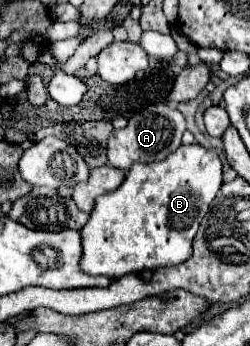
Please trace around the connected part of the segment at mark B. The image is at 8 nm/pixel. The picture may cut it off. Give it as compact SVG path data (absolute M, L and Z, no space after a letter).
M198 143L180 145L172 155L154 163L134 163L124 183L114 191L100 195L94 203L88 223L82 233L82 269L88 275L106 275L120 279L128 273L140 273L142 269L170 267L186 261L192 255L192 239L198 231L200 219L206 215L208 205L216 197L222 185L222 161L216 151L210 151Z

